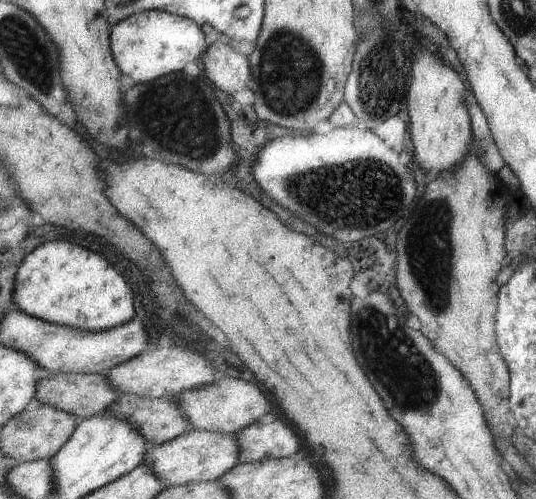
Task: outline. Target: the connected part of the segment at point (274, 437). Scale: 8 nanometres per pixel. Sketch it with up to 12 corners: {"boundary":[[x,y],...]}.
{"boundary":[[282,421],[254,422],[236,435],[239,464],[289,458],[300,439]]}

